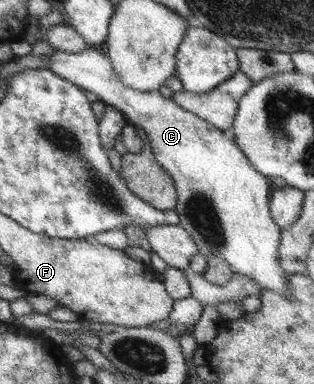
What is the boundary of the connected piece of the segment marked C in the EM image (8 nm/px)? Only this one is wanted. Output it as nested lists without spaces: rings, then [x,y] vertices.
[[[90,47],[76,54],[55,50],[55,53],[50,57],[49,68],[54,74],[75,84],[83,91],[88,90],[88,92],[96,94],[98,100],[108,107],[120,111],[124,120],[132,126],[138,126],[144,130],[156,161],[166,173],[170,174],[171,180],[176,185],[177,205],[174,209],[179,214],[179,225],[196,242],[199,253],[205,257],[216,255],[223,258],[224,262],[229,264],[233,274],[253,278],[261,286],[261,290],[268,289],[289,295],[286,282],[286,277],[289,274],[285,274],[280,268],[277,257],[282,229],[271,219],[268,178],[262,177],[252,167],[246,155],[238,149],[235,142],[230,142],[222,131],[208,124],[206,120],[180,108],[174,100],[164,98],[160,91],[141,91],[127,85],[117,75],[112,61],[103,48]]]

